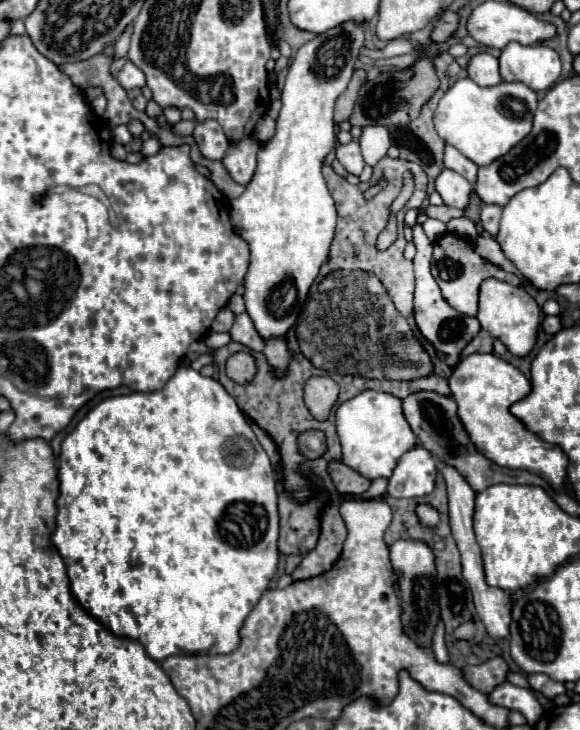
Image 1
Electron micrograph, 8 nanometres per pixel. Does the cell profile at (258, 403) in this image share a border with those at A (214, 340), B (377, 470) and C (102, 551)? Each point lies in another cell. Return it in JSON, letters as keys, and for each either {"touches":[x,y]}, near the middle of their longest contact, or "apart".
{"A":{"touches":[220,347]},"B":{"touches":[338,439]},"C":{"touches":[232,397]}}

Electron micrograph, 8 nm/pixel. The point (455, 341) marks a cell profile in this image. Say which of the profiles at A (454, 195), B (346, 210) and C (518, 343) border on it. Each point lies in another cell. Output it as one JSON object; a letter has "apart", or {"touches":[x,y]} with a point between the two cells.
{"A":"apart","B":{"touches":[413,298]},"C":{"touches":[479,322]}}

